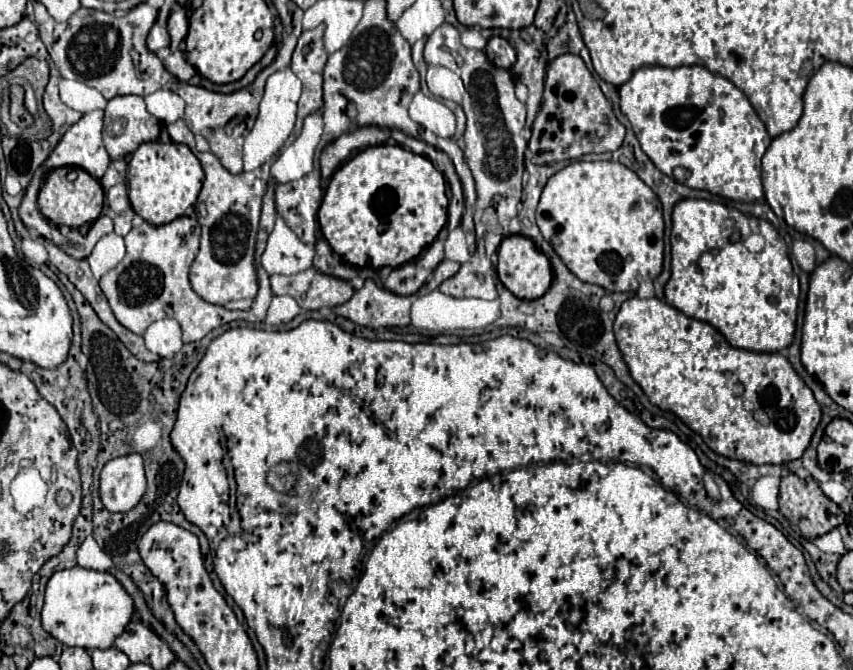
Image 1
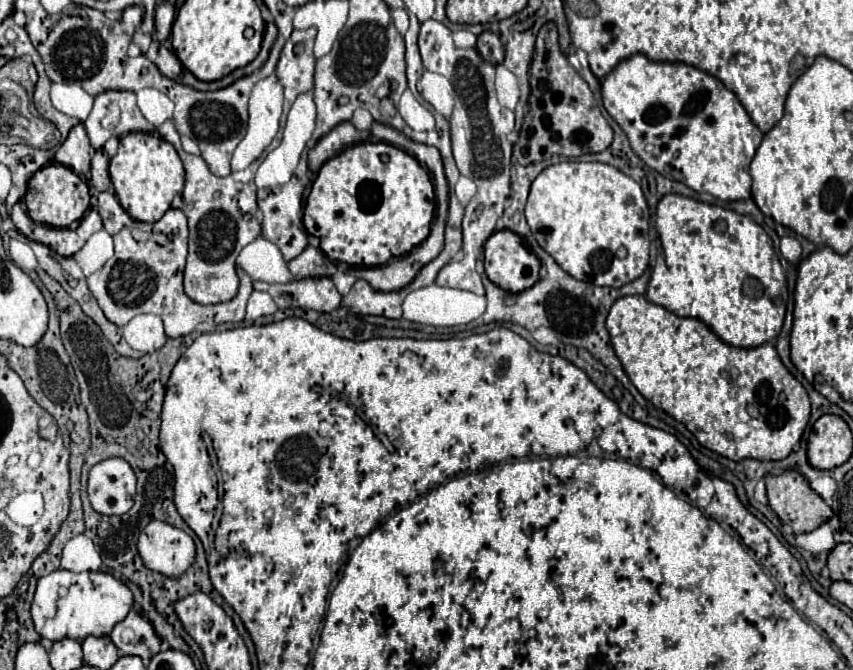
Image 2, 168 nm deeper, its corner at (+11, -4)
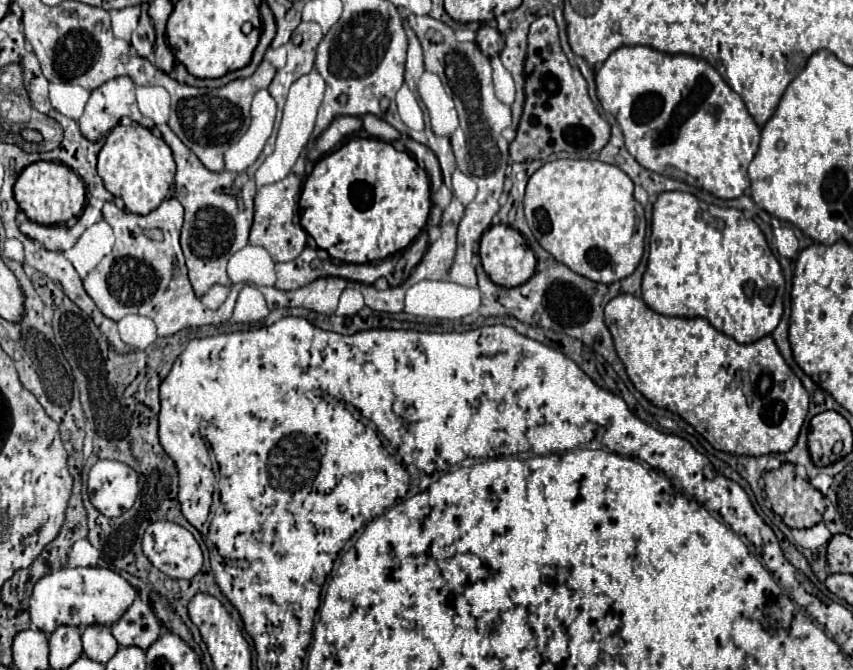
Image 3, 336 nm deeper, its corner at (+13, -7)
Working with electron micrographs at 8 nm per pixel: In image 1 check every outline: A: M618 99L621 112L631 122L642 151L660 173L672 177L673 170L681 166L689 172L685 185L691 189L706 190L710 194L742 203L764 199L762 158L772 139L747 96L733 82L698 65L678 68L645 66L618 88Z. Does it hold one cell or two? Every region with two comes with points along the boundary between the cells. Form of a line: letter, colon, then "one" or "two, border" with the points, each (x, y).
A: one

